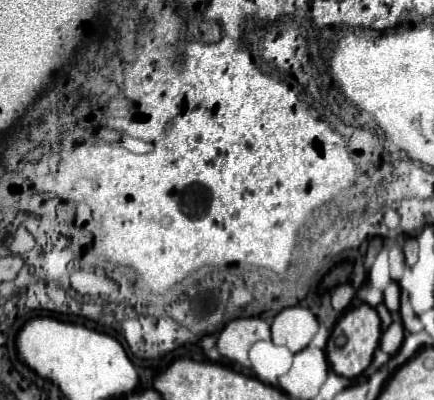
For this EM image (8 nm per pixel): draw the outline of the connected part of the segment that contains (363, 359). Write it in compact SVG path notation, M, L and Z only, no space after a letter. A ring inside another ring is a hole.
M361 303L359 307L349 309L337 321L337 325L335 325L333 333L331 333L331 339L327 343L327 349L325 349L327 359L329 359L329 363L333 367L333 371L337 375L341 375L341 377L347 377L347 379L353 379L353 377L361 375L367 369L367 365L371 363L373 353L375 353L375 349L379 345L379 339L381 339L381 319L379 319L377 311L371 305L367 305L367 303ZM339 335L343 335L347 339L347 343L343 347L337 347L337 343L335 343L335 339Z

